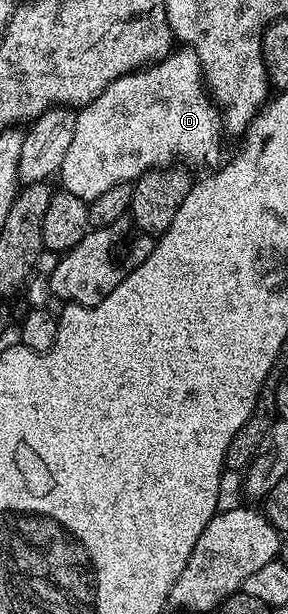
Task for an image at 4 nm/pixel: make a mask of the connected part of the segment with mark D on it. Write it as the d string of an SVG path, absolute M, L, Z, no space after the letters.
M185 47L171 51L162 61L155 61L116 79L103 93L96 95L92 103L81 106L76 114L75 135L64 155L60 178L61 188L84 202L95 201L104 195L104 191L117 185L135 182L150 169L170 167L175 163L186 167L214 167L219 164L224 138L220 113L208 96L200 59Z

